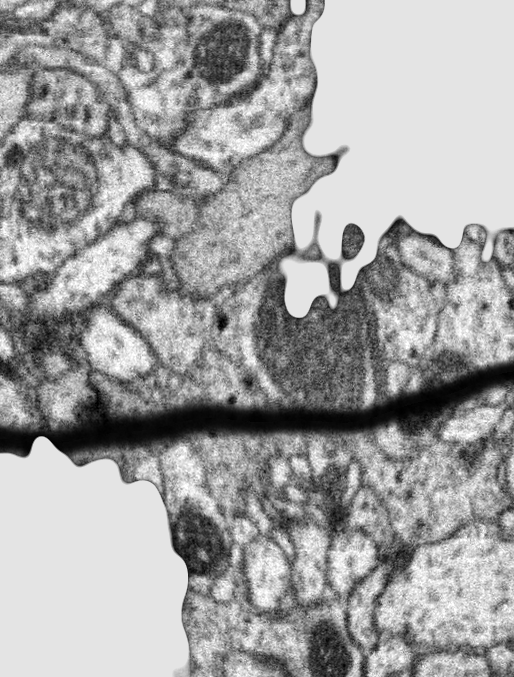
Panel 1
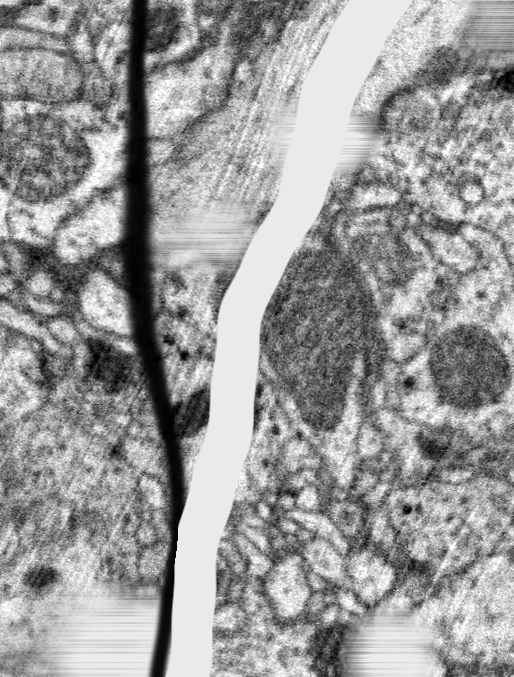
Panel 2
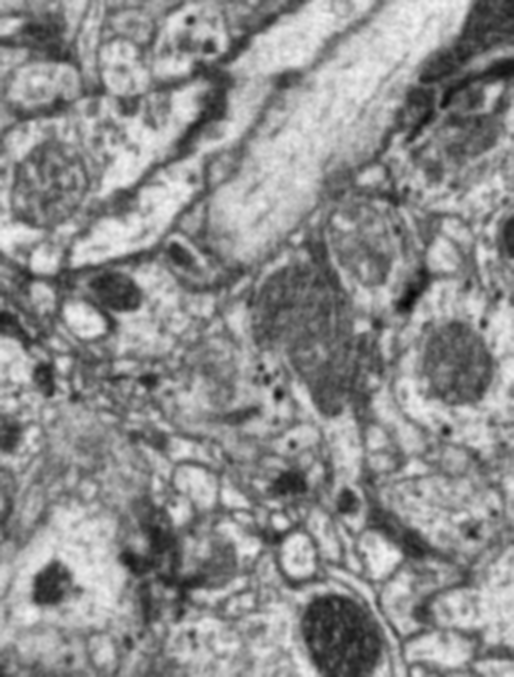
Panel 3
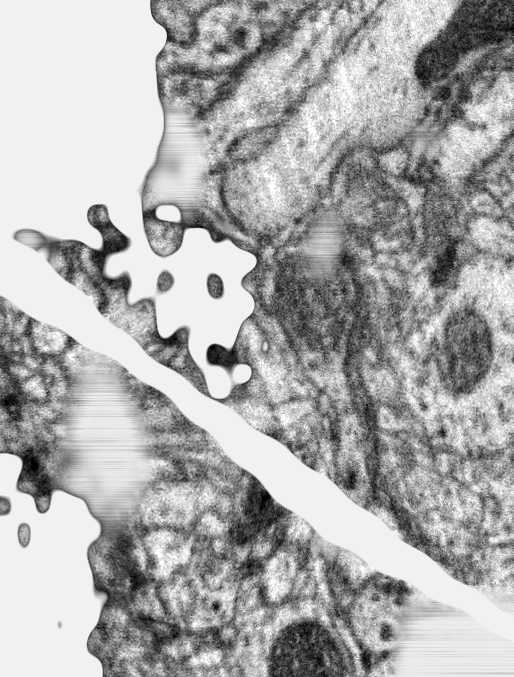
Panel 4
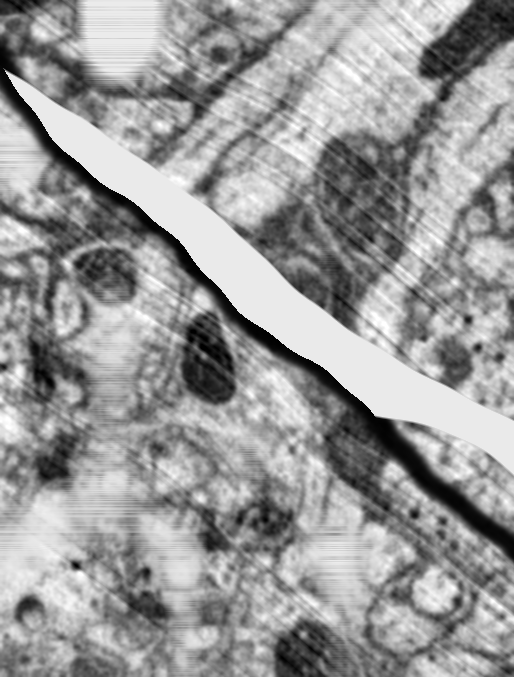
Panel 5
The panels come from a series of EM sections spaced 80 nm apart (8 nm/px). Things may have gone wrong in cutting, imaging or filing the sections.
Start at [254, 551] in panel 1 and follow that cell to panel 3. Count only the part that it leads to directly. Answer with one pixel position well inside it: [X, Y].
[297, 551]

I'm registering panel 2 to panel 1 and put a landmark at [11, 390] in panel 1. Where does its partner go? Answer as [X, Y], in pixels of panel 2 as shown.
[7, 352]

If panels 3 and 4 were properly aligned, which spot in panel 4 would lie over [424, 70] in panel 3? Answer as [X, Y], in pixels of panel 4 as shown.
[418, 65]

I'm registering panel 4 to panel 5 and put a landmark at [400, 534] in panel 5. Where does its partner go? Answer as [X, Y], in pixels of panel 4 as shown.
[405, 514]

